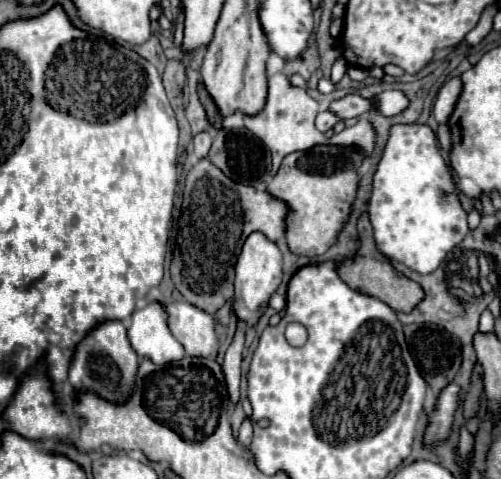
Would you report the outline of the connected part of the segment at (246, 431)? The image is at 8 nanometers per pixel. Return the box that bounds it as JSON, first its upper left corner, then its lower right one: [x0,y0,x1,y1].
[239,419,253,449]

